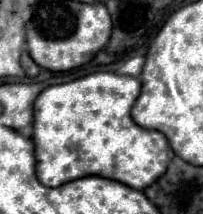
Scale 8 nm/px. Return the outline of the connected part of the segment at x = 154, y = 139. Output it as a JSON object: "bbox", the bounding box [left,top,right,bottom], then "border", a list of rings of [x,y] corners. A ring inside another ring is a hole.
{"bbox":[34,72,168,190],"border":[[[94,72],[84,78],[48,86],[34,102],[34,154],[36,176],[44,186],[60,186],[84,176],[118,180],[144,190],[168,166],[168,140],[156,130],[146,130],[130,118],[130,108],[140,94],[140,80],[114,72]]]}

